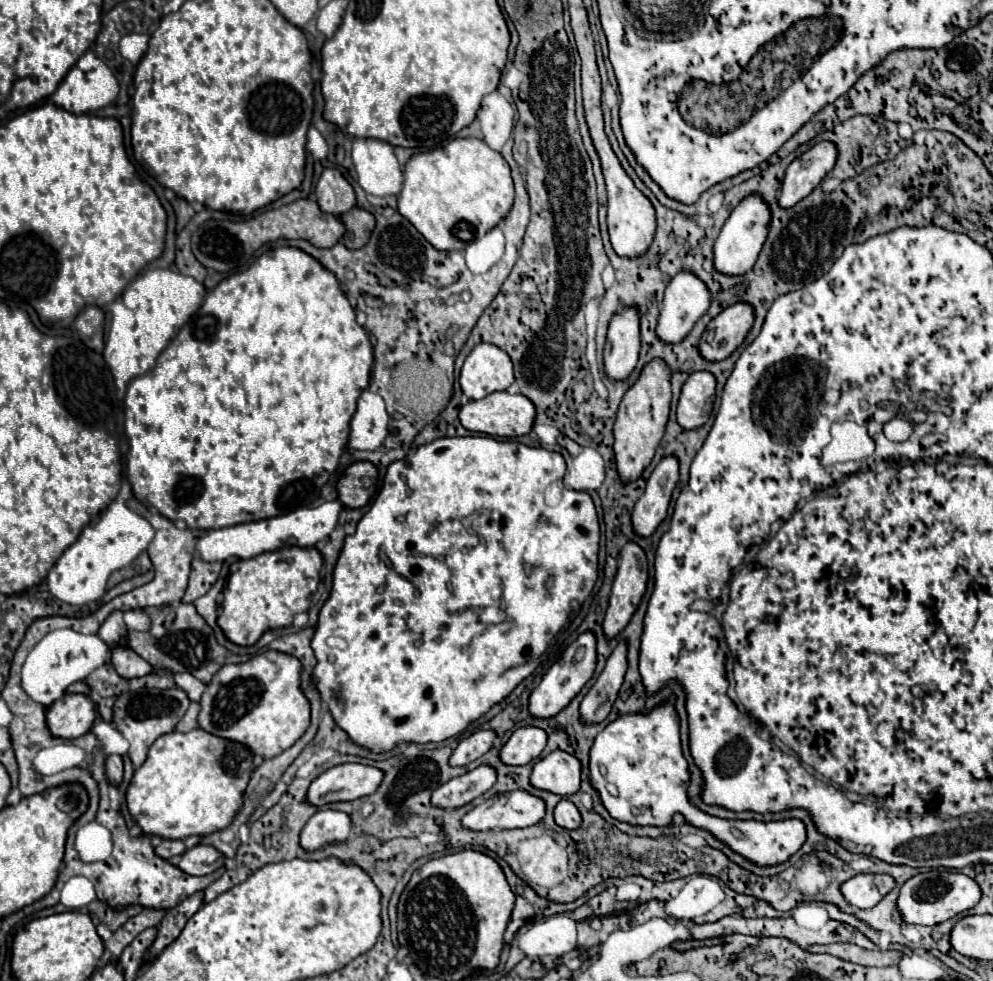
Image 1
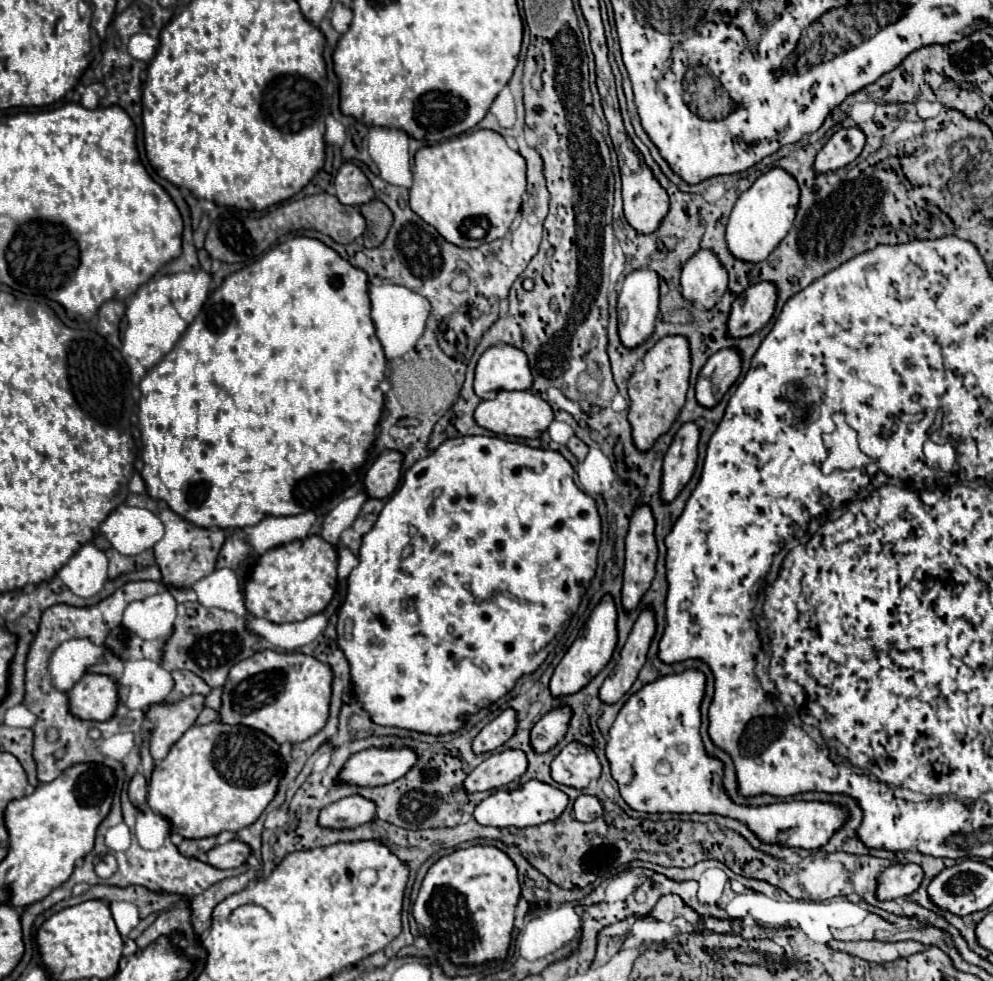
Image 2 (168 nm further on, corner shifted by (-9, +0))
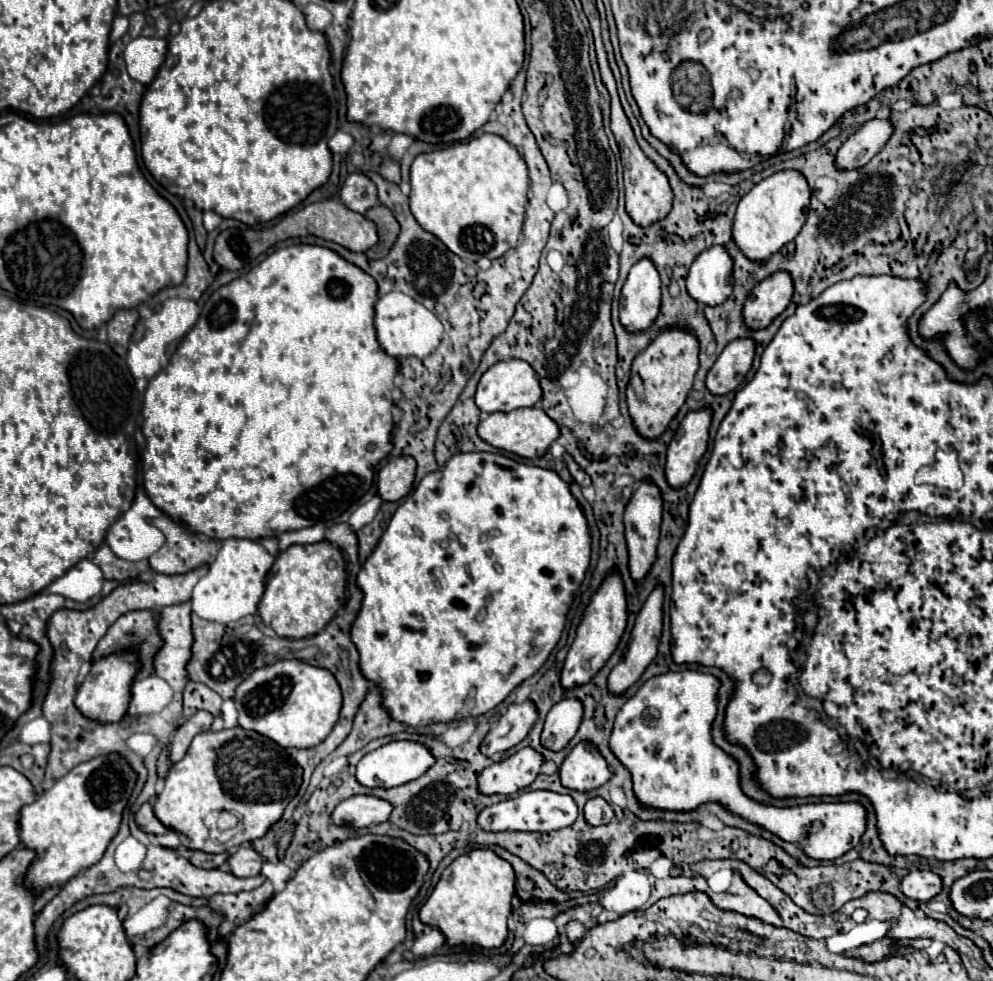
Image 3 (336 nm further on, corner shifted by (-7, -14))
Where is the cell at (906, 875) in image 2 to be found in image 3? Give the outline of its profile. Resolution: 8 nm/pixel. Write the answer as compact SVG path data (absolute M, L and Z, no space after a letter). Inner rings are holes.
M912 870L902 880L902 892L914 900L930 900L942 890L940 876L930 870Z

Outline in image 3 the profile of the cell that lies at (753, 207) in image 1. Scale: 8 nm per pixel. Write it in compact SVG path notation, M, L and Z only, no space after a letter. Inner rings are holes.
M780 170L762 182L754 184L754 188L742 196L736 218L734 218L734 240L738 248L750 260L766 260L776 254L784 244L788 244L808 218L810 206L810 186L806 178L796 170Z

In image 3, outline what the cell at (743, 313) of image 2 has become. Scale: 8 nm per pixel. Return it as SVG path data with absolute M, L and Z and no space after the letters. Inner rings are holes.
M784 270L770 274L750 292L744 304L744 322L754 330L766 328L790 304L792 294L792 278L788 278Z

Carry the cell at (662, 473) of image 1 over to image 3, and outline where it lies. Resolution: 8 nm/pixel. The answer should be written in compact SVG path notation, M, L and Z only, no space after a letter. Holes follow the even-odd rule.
M692 410L678 426L666 454L666 480L672 488L682 488L692 480L698 460L708 448L710 422L712 410Z

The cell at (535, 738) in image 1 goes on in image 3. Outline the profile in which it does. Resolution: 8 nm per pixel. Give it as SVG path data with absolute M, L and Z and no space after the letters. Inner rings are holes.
M564 698L554 704L546 716L542 730L542 744L550 750L562 750L576 734L582 722L582 702L578 698Z

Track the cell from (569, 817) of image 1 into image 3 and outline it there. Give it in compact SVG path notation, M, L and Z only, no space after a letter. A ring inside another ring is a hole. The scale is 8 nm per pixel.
M600 796L598 798L590 798L586 802L586 806L584 806L584 818L592 826L608 824L614 818L614 810L604 798L600 798Z

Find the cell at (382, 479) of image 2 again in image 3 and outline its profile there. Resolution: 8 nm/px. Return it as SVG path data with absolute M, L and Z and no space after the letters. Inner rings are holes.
M412 456L390 458L388 464L378 472L378 494L386 502L402 500L414 484L416 460Z

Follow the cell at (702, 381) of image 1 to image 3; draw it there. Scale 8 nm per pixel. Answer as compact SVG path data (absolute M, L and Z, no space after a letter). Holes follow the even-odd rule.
M752 338L732 340L722 350L716 364L710 368L706 376L708 390L712 394L734 392L748 374L748 370L752 368L754 352L756 352L756 342Z

